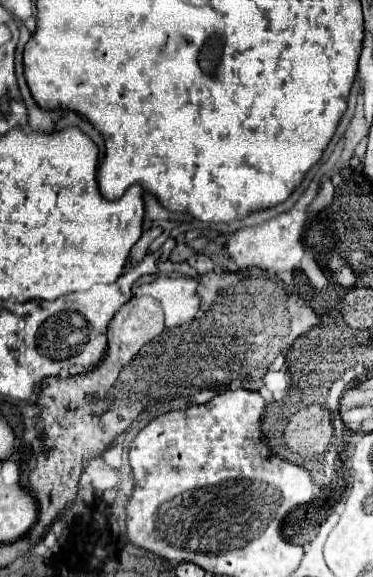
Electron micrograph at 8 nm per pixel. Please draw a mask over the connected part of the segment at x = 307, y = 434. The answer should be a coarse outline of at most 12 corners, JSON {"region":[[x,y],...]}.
{"region":[[311,405],[289,419],[285,443],[307,457],[333,437],[331,413]]}

